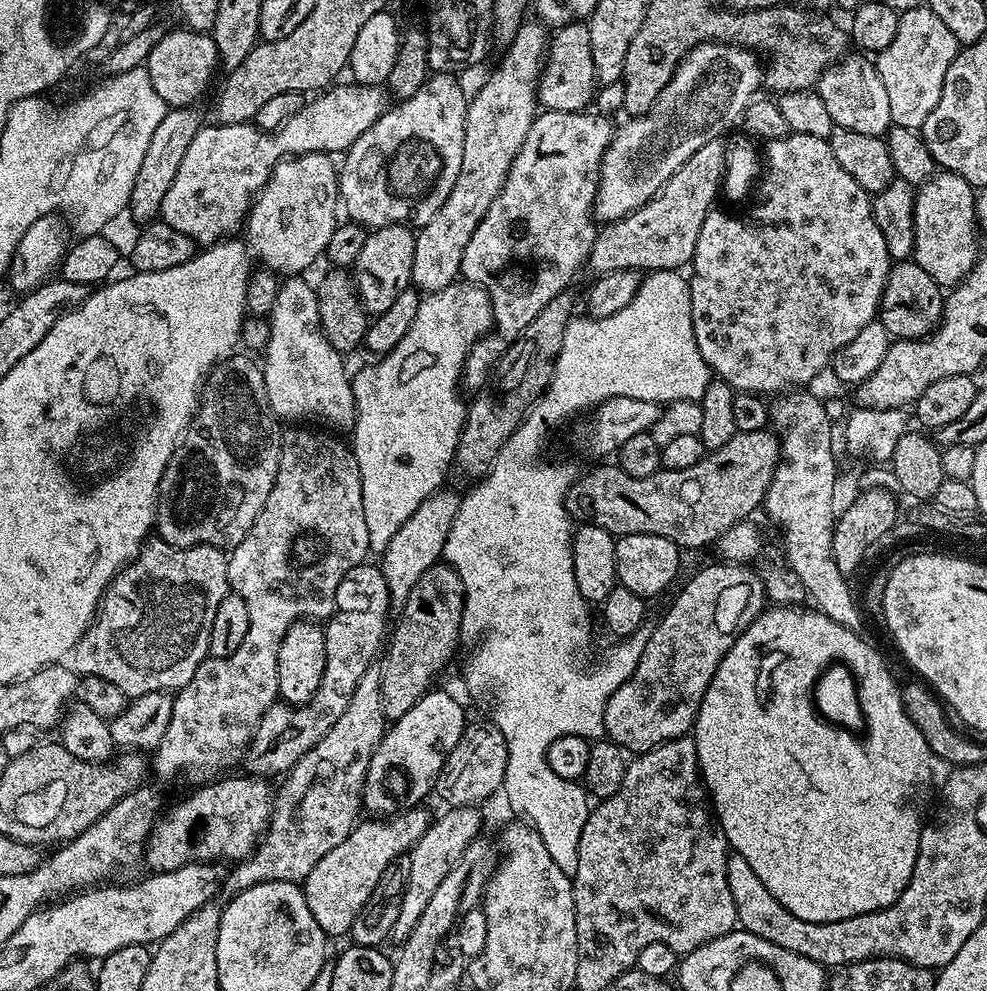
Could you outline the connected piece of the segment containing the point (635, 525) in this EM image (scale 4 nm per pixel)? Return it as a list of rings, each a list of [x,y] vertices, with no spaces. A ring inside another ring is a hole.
[[[763,428],[738,432],[726,446],[711,449],[694,466],[686,470],[661,468],[659,472],[646,478],[634,478],[626,474],[615,463],[604,462],[601,468],[592,468],[573,479],[568,491],[564,494],[564,505],[569,517],[576,522],[587,522],[606,530],[617,538],[630,534],[658,534],[670,538],[681,550],[687,548],[704,548],[713,545],[730,526],[744,522],[755,508],[759,509],[764,502],[764,495],[772,481],[774,470],[780,461],[780,437],[775,431]]]

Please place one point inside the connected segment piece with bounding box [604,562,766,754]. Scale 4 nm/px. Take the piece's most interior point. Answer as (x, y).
(659, 702)

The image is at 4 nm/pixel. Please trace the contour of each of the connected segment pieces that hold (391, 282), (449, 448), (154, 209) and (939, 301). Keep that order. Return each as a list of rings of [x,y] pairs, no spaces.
[[[391,224],[367,233],[365,245],[362,246],[354,265],[356,294],[360,298],[360,303],[364,305],[365,312],[385,312],[394,303],[394,298],[398,298],[398,294],[402,294],[410,287],[415,245],[416,232],[407,224]]]
[[[414,314],[414,322],[410,322],[410,330],[406,330],[406,338],[402,338],[402,342],[394,346],[394,350],[383,353],[377,360],[380,360],[377,364],[368,364],[357,376],[355,373],[351,377],[352,393],[356,399],[356,427],[350,432],[352,436],[350,447],[356,456],[358,474],[362,478],[362,510],[366,514],[366,530],[370,534],[370,549],[373,553],[379,554],[386,546],[390,546],[390,538],[398,534],[398,530],[410,518],[410,514],[414,514],[414,510],[418,510],[418,506],[422,506],[422,502],[426,502],[426,498],[443,485],[440,483],[443,482],[448,468],[450,472],[456,458],[460,432],[464,429],[466,404],[465,401],[462,402],[456,397],[456,387],[459,389],[462,384],[464,361],[460,356],[420,356],[420,316],[417,314]]]
[[[196,106],[169,108],[160,125],[154,129],[142,166],[138,166],[138,175],[134,177],[134,190],[130,190],[126,209],[136,226],[151,224],[161,215],[166,190],[174,186],[174,177],[178,174],[178,166],[182,166],[182,158],[186,158],[186,150],[190,150],[190,142],[194,142],[201,128],[205,127],[206,119],[198,109]]]
[[[913,259],[901,260],[888,269],[878,321],[887,330],[889,337],[896,340],[919,340],[920,337],[929,335],[939,324],[944,315],[945,299],[941,285],[936,284],[934,278],[930,278],[930,274],[922,270],[922,266],[918,266]]]

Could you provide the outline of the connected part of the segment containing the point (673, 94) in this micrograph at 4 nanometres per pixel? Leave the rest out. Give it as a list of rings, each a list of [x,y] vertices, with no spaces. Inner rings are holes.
[[[706,40],[702,44],[696,44],[689,52],[680,58],[680,64],[677,65],[672,77],[666,86],[662,86],[662,90],[658,94],[658,98],[650,106],[650,110],[646,110],[641,116],[628,116],[625,124],[615,129],[612,134],[612,141],[608,144],[608,149],[604,151],[604,157],[600,163],[600,177],[598,178],[598,186],[596,187],[596,203],[594,205],[594,216],[597,221],[611,222],[620,220],[623,216],[630,215],[634,210],[638,210],[646,202],[650,202],[656,196],[660,195],[662,186],[666,186],[666,182],[684,165],[690,158],[690,154],[694,154],[694,150],[698,150],[706,142],[723,137],[724,131],[731,126],[732,123],[739,121],[743,117],[746,106],[757,95],[756,92],[762,88],[762,64],[758,61],[757,53],[749,50],[735,42],[725,42],[723,40]]]

